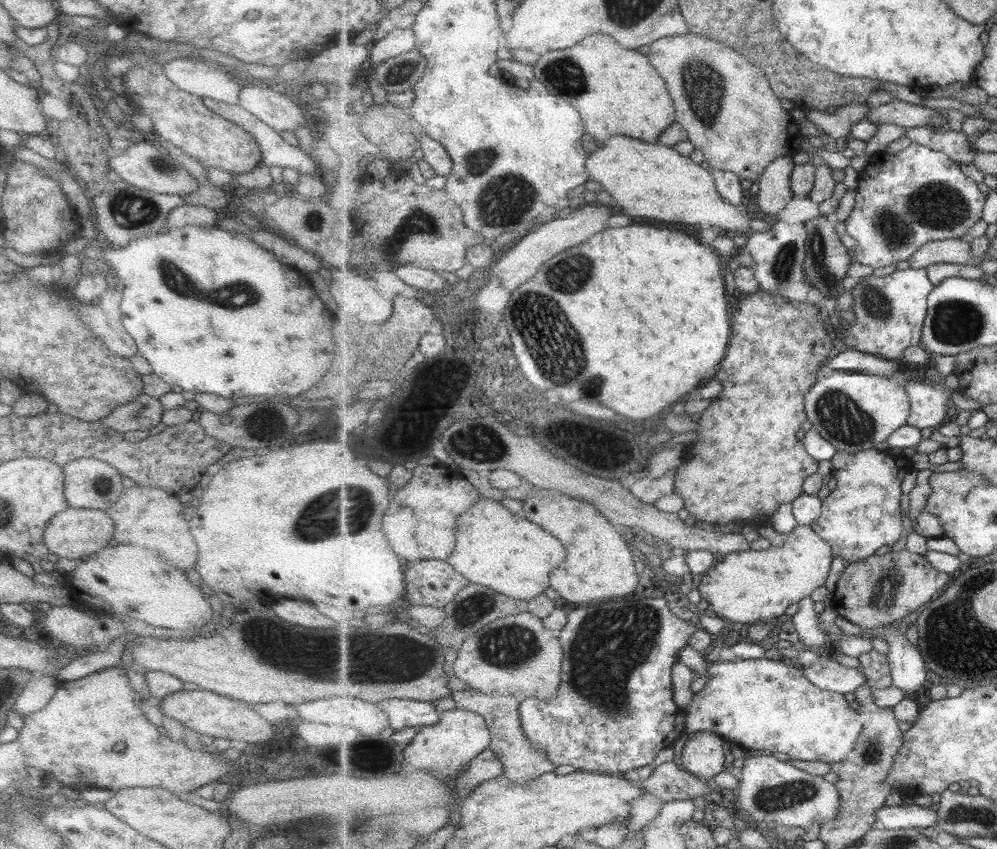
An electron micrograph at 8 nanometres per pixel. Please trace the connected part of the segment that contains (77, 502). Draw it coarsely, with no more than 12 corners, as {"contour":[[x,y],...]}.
{"contour":[[81,457],[61,467],[67,507],[106,511],[123,477]]}

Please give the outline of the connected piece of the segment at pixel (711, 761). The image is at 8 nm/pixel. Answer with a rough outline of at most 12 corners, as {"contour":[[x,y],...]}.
{"contour":[[701,731],[685,742],[682,768],[713,781],[725,771],[722,738]]}

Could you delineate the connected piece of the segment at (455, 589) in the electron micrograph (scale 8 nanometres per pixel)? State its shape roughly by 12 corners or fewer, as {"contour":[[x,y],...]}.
{"contour":[[449,562],[405,572],[411,606],[445,609],[470,584]]}

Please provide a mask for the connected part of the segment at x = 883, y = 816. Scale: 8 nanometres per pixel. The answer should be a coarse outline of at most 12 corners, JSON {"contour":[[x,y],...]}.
{"contour":[[918,805],[876,812],[886,830],[937,827],[938,814]]}

